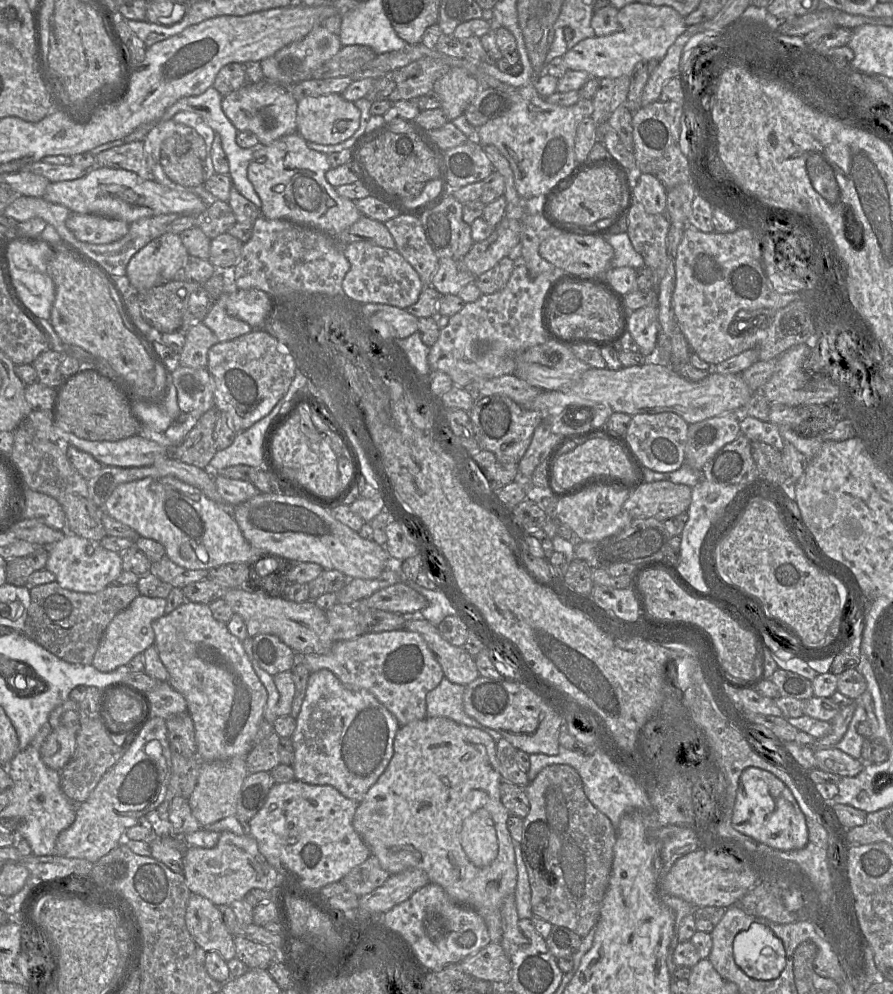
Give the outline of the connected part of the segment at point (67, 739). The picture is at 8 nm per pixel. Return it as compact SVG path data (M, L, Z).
M66 727L53 729L40 748L44 764L53 770L62 771L73 757L76 735Z

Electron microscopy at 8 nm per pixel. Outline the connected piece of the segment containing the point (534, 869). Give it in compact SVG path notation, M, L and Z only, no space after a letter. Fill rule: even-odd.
M568 764L543 768L527 785L529 812L523 820L522 856L531 888L533 915L555 926L563 926L581 938L599 919L614 859L616 830L610 819L587 798L579 773Z

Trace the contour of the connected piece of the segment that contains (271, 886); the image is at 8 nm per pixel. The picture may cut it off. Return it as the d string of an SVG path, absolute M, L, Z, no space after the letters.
M221 832L213 848L186 847L183 853L183 875L191 893L209 899L215 905L229 905L241 900L254 888L275 891L280 875L259 851L257 841L250 835Z

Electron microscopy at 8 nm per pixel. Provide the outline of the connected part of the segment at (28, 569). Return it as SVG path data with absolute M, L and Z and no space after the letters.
M41 547L28 556L7 559L6 582L16 587L25 586L31 574L46 567L48 557L49 547Z

